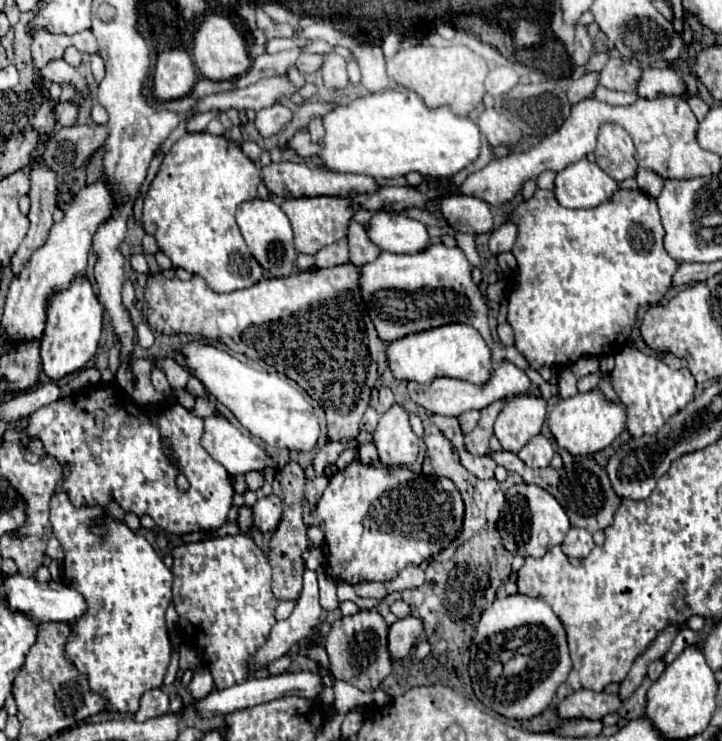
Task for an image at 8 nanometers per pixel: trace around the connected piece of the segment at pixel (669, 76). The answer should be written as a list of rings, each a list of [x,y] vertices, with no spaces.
[[[646,68],[638,86],[638,94],[642,98],[654,98],[656,94],[674,94],[680,96],[684,92],[684,82],[676,74],[674,68]]]

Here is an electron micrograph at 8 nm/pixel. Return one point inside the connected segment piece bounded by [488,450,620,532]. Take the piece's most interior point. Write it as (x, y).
(584, 492)

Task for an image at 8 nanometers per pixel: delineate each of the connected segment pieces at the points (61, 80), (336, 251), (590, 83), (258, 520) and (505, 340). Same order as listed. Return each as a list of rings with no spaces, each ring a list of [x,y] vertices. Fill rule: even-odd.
[[[56,60],[56,62],[50,62],[44,70],[40,70],[40,74],[48,80],[48,82],[56,82],[60,84],[62,88],[66,84],[70,84],[78,94],[82,94],[84,98],[90,96],[90,86],[88,86],[88,80],[72,66],[68,66],[64,60]]]
[[[346,238],[340,242],[334,242],[332,246],[324,246],[316,256],[316,266],[318,268],[332,268],[338,264],[348,262],[348,246],[346,246]]]
[[[588,72],[582,78],[578,78],[576,82],[572,82],[572,86],[568,88],[570,104],[578,104],[580,100],[588,98],[594,92],[596,84],[598,84],[598,74],[596,72]]]
[[[274,494],[262,496],[252,506],[252,512],[254,512],[254,528],[258,532],[262,532],[262,534],[274,532],[280,522],[280,514],[282,514],[280,498],[276,498]]]
[[[508,322],[498,324],[498,336],[500,336],[500,342],[504,346],[514,346],[514,332],[512,332],[512,328],[510,328]]]

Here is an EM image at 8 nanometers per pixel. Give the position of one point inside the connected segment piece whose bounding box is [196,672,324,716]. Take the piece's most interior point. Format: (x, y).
(254, 691)

